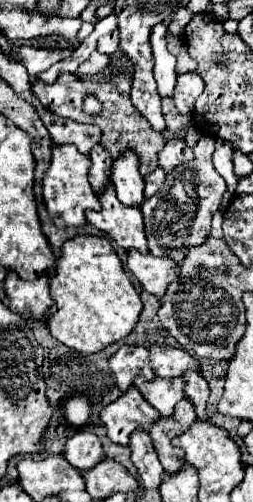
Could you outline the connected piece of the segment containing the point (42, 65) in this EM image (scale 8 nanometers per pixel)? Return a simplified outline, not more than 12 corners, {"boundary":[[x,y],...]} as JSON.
{"boundary":[[79,39],[66,50],[20,46],[18,60],[30,76],[68,58]]}

